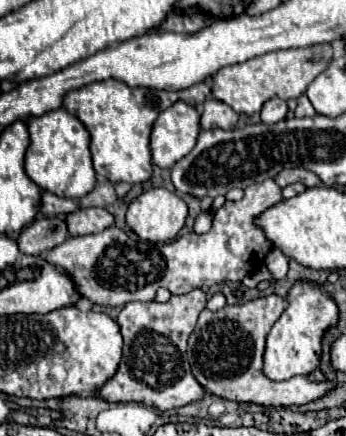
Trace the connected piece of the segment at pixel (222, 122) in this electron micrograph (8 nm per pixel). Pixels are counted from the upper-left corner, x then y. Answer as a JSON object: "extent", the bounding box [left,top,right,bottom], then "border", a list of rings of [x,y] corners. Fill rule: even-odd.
{"extent":[201,99,239,129],"border":[[[207,99],[201,113],[201,129],[233,129],[237,125],[237,119],[239,115],[229,105],[217,99]]]}

